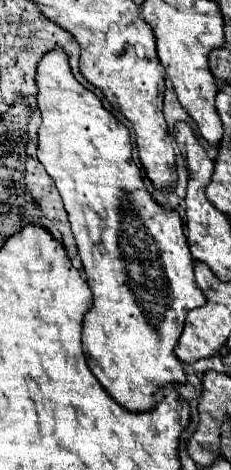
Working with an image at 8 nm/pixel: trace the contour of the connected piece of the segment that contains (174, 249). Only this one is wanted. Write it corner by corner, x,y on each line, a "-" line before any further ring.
53,49
53,51
45,53
45,57
37,65
37,77
35,79
37,79
37,105
39,105
39,111
41,111
41,117
43,117
43,123
39,127
37,157
43,163
45,171
53,177
53,181
55,181
55,185
57,185
61,197
63,197
65,211
69,213
69,223
71,223
71,229
73,229
73,235
75,235
75,241
77,241
77,249
79,249
81,261
83,261
83,271
85,271
87,283
89,283
89,287
93,291
93,305
87,309
85,319
83,319
83,349
89,355
87,357
87,365
93,371
93,375
99,379
99,383
105,387
105,391
111,393
111,397
117,403
121,403
125,409
131,409
131,411
141,411
141,409
147,411
147,409
153,407
153,403
155,403
153,393
159,387
169,385
169,383
177,383
177,381
185,381
185,375
183,375
183,369
181,369
181,361
175,357
173,349
175,349
177,339
179,339
179,335
183,331
183,323
185,323
187,313
191,309
201,307
205,303
205,295
201,293
201,289
197,287
195,277
193,277
193,265
191,265
193,257
189,253
189,245
187,245
187,239
185,239
183,221
181,221
181,217
179,217
179,213
175,209
165,209
145,189
141,171
133,163
133,157
131,157
131,135
129,135
129,129
115,115
111,115
103,107
103,103
99,101
99,97
93,91
83,87
73,77
73,73
69,69
69,59
65,57
63,49

